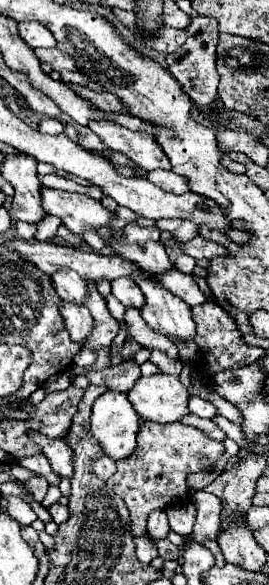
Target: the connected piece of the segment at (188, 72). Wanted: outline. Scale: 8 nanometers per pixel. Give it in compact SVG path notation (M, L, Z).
M194 16L186 28L188 40L180 46L174 54L166 56L168 70L180 82L184 92L194 100L196 106L212 106L216 102L216 88L218 88L218 72L216 72L216 44L218 44L218 22L214 18Z

